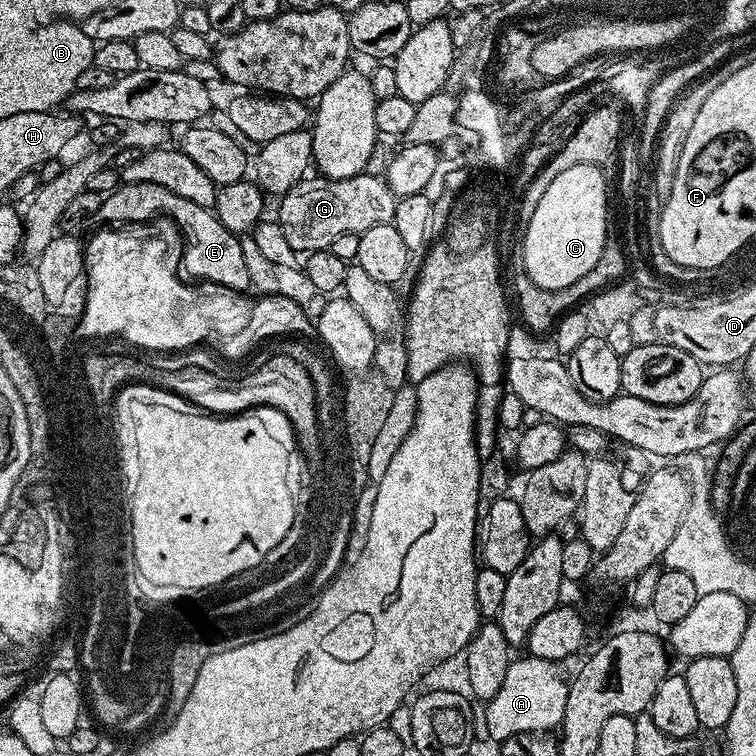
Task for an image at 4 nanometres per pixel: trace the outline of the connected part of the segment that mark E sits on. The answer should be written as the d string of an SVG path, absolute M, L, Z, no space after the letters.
M154 182L121 183L120 187L104 196L98 214L94 214L92 224L96 226L133 226L157 218L167 218L176 223L183 237L183 271L188 271L196 280L214 284L227 290L244 290L249 287L250 277L246 258L242 254L240 236L226 230L211 208L203 208L190 198L166 190L166 186Z

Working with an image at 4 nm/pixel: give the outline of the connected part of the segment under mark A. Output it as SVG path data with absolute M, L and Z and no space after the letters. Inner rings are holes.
M529 654L523 657L511 661L500 690L485 705L488 738L496 744L518 733L543 733L557 729L564 721L567 679L564 680L555 663Z

